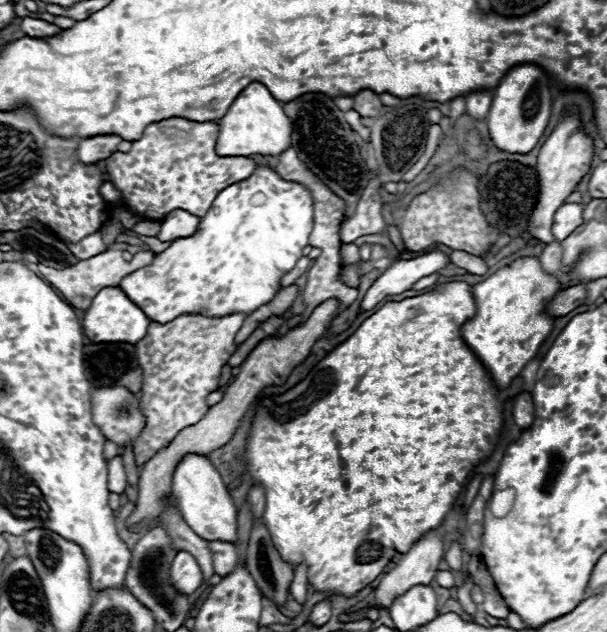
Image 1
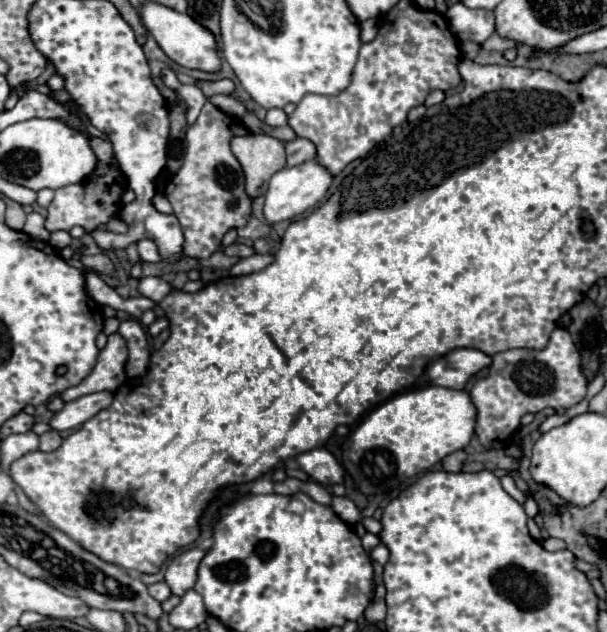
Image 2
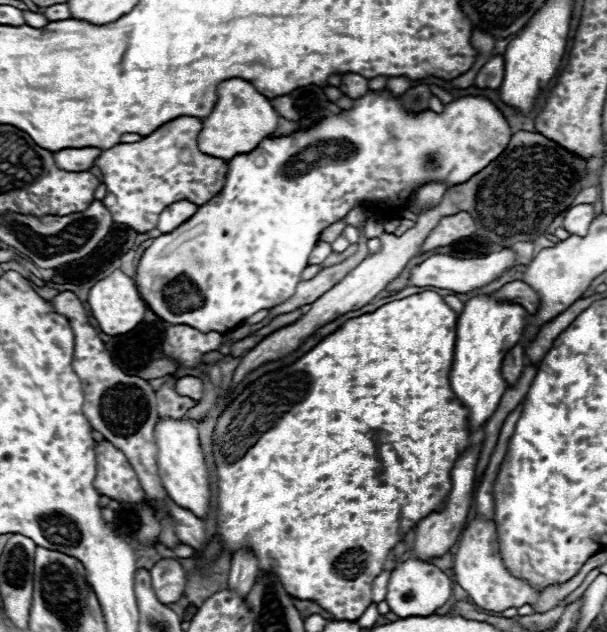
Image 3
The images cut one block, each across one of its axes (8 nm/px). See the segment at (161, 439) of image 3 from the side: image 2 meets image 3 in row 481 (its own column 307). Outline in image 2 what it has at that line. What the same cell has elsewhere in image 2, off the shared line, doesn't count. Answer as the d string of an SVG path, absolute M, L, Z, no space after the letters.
M308 160L300 166L282 168L270 178L268 192L266 192L266 204L264 204L264 216L268 222L282 222L290 220L294 216L300 216L304 210L312 208L316 202L320 202L328 188L332 184L332 174L316 160Z

